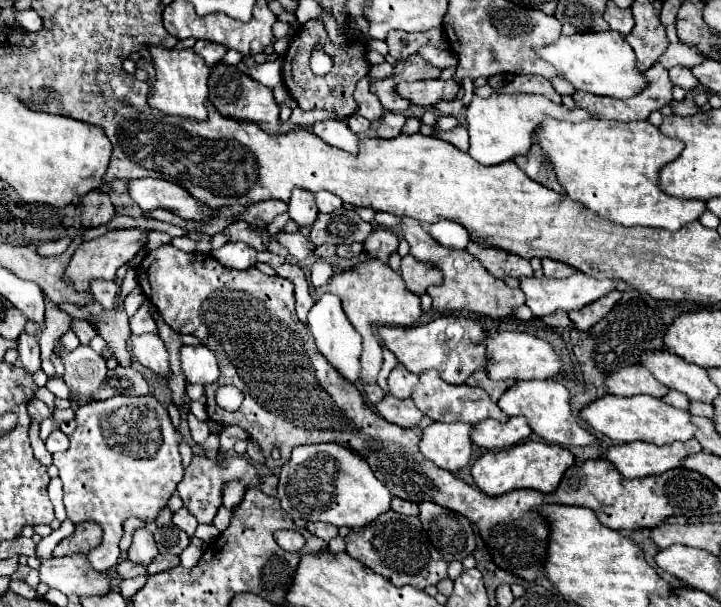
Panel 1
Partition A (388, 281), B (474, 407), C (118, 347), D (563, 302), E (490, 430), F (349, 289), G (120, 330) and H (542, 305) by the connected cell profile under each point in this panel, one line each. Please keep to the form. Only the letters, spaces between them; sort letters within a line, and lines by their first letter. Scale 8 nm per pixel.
A F
B
C G
D H
E

